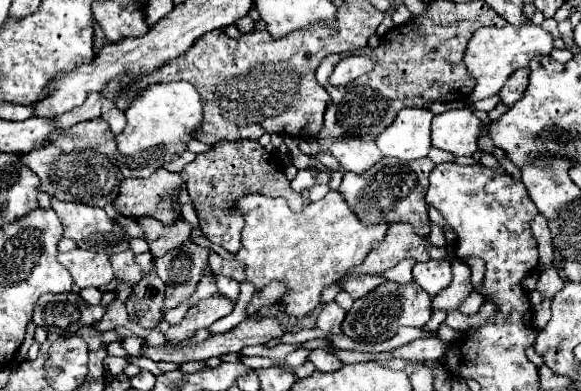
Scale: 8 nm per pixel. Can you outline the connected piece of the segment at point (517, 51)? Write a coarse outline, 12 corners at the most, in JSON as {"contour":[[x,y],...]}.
{"contour":[[539,25],[481,27],[463,61],[477,81],[469,103],[501,91],[511,73],[549,55]]}

